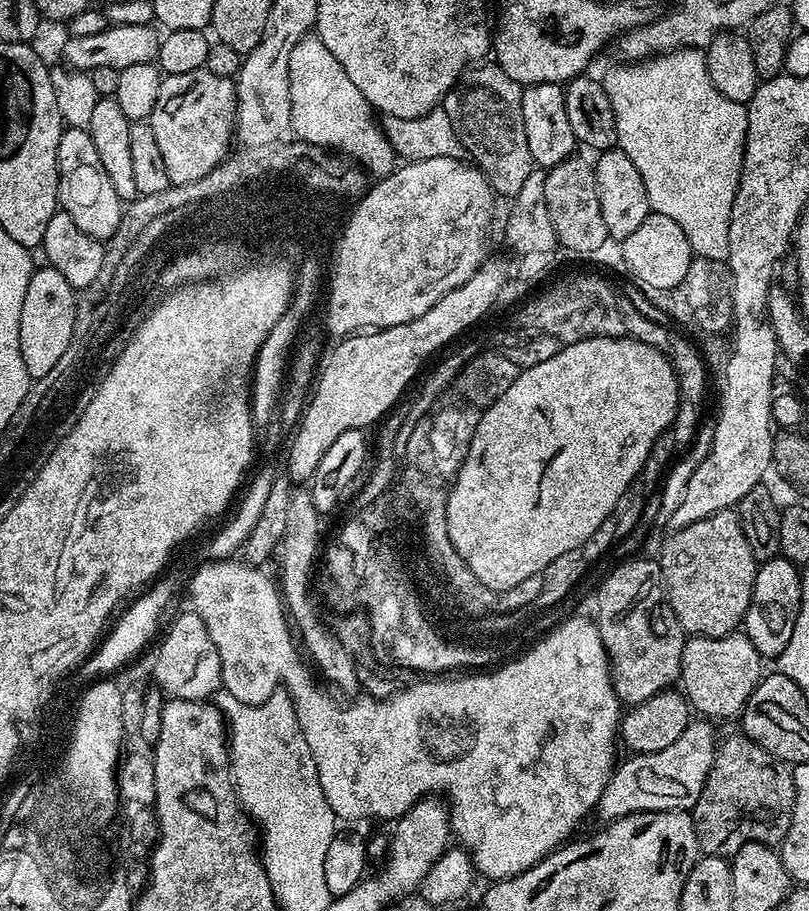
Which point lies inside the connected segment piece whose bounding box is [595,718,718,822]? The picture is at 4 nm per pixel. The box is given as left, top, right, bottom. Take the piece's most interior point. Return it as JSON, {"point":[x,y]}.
{"point":[669,780]}

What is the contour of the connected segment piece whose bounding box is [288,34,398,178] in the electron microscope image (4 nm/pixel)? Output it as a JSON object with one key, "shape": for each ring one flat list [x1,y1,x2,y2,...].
{"shape":[[315,34,303,36,290,50,290,106,292,107,292,132,308,144,317,144,320,150,341,148,353,156,376,178,390,175,398,164,398,155,386,138,383,127,374,115,372,105,362,98,362,90,350,82,350,74,342,70,338,58,322,46]]}

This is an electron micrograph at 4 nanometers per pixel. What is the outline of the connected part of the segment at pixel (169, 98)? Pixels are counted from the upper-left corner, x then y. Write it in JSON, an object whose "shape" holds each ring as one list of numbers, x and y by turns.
{"shape":[[201,70,161,79,158,102,154,102,150,123,172,185,197,182,224,161,230,152,228,143,234,140,237,107,235,83,218,78,218,74]]}

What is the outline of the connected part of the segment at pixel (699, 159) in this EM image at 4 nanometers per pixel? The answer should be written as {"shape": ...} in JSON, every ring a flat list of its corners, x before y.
{"shape":[[677,48,674,52,666,52,655,58,638,60,635,62,620,62,617,68,612,68,602,77,602,85,606,95,609,96,610,106,613,107,614,118,616,119,616,143,619,151,625,152,638,166,642,174,642,182,646,182,646,198,648,207,658,214,666,214,666,218,674,218,674,222,682,227,686,233,687,241,693,253,697,257,710,260,725,261,729,254,729,222,732,217,734,206,734,194,738,194,738,182,744,169,744,147,746,146,746,130,748,129,748,110,745,105,738,102,730,102,722,94,718,94,713,73,710,71,710,64,704,61,705,53,699,48]]}

